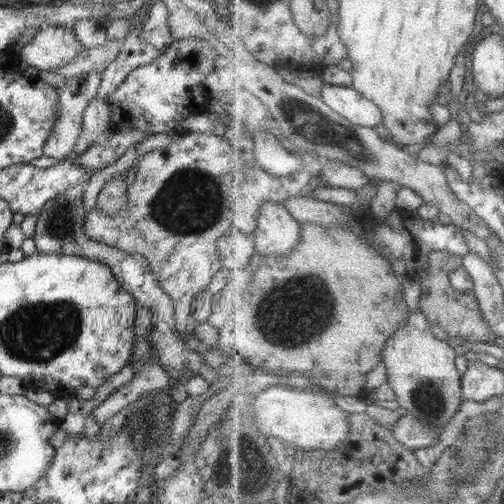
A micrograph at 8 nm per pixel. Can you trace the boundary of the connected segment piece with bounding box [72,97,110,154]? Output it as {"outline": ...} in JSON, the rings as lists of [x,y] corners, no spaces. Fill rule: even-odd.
{"outline":[[[94,97],[83,114],[81,133],[72,153],[83,154],[93,144],[106,139],[106,129],[109,123],[110,111],[106,102]]]}

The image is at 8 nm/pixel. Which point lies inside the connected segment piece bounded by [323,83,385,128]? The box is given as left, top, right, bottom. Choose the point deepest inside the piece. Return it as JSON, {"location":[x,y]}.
{"location":[353,104]}

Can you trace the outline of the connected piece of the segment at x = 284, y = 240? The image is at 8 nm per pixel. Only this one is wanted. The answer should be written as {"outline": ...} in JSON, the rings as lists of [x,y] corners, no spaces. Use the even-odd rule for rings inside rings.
{"outline":[[[281,202],[263,204],[259,214],[259,225],[254,233],[258,259],[268,254],[290,254],[300,246],[304,236],[303,223]]]}

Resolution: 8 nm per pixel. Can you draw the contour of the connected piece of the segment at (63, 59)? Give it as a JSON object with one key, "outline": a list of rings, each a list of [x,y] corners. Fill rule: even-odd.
{"outline":[[[58,25],[40,29],[19,56],[27,66],[50,71],[66,66],[83,49],[72,27]]]}

